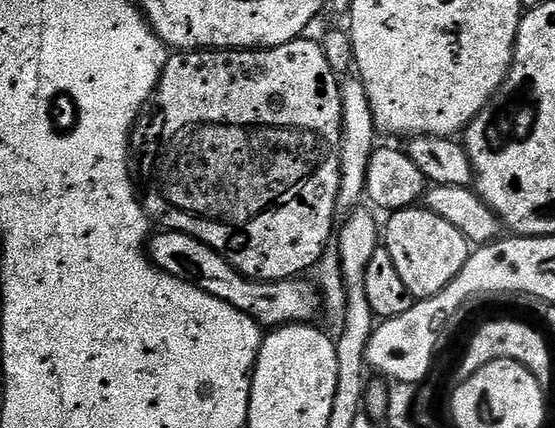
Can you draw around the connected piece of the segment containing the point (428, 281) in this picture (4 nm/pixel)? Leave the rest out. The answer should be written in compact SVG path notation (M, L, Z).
M425 206L402 208L398 212L389 213L388 219L390 221L384 224L384 246L388 254L392 254L392 263L396 265L404 286L408 286L410 293L420 300L440 294L440 290L444 290L444 286L448 286L448 282L460 274L464 262L468 262L472 251L470 241L464 238L464 234L460 234L460 230L456 230L456 226L444 222L444 218L432 214Z

